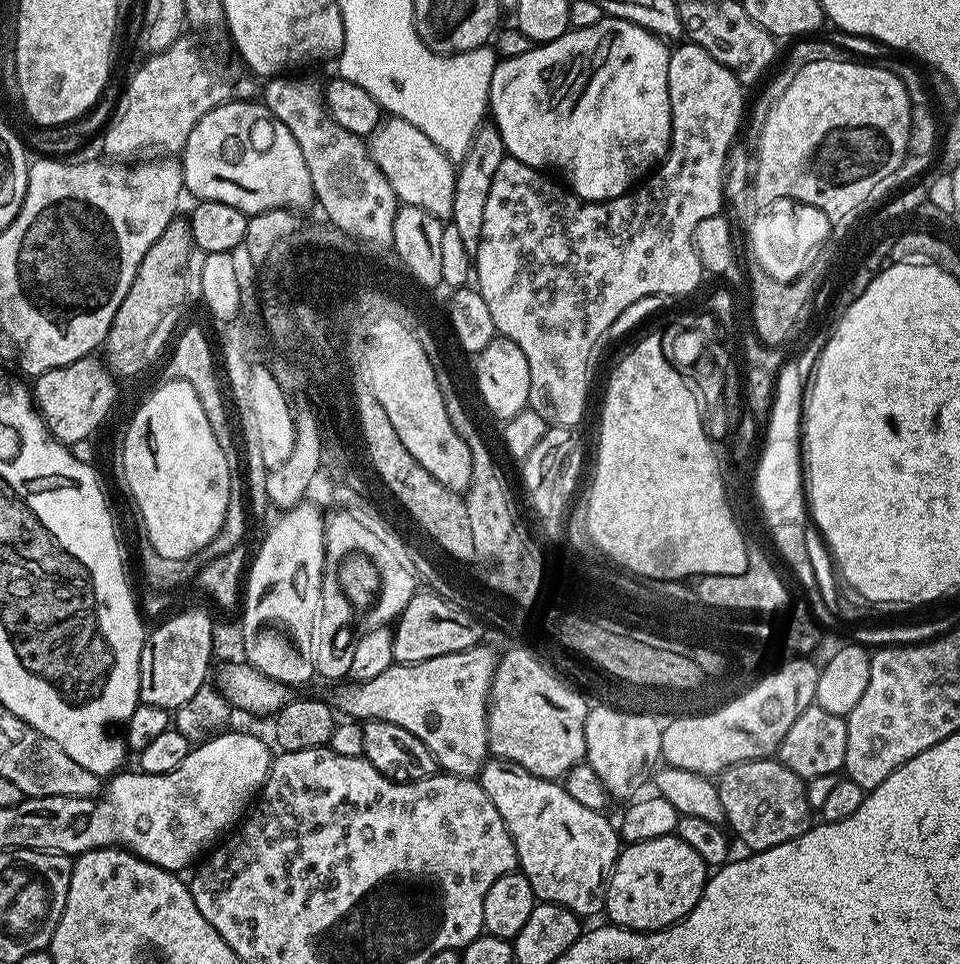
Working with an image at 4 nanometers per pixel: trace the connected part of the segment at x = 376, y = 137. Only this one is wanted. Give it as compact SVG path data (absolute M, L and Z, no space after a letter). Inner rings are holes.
M393 115L381 119L380 127L370 137L370 151L372 161L390 182L401 205L418 206L439 220L451 221L457 165L446 153L438 150L434 142L430 142L418 126L410 126L410 122Z

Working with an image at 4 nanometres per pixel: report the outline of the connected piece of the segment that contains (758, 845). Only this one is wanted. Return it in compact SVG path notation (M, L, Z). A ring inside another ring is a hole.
M751 759L731 765L719 774L716 789L731 835L735 839L737 836L752 852L796 840L813 823L814 810L808 805L806 781L779 759Z

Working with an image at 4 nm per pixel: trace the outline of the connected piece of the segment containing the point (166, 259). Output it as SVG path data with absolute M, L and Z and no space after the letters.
M183 216L172 219L158 238L158 242L154 242L154 246L150 246L150 250L146 250L146 258L142 258L142 262L134 274L134 282L130 286L122 306L118 306L118 314L114 314L114 322L110 322L110 330L102 345L102 359L108 365L109 372L117 378L136 376L139 372L154 367L156 359L160 355L162 355L161 357L165 355L166 349L177 331L176 323L179 322L180 315L184 312L184 299L188 296L188 259L191 258L192 252L194 253L192 231L189 230L188 221L189 219Z

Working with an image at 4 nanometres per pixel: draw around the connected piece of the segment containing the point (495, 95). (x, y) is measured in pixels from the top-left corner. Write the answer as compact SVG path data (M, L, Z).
M605 15L604 19L599 20L594 26L572 28L562 33L557 40L552 40L548 44L533 46L526 54L518 54L509 60L501 59L497 63L494 78L490 82L488 107L490 109L491 123L495 124L502 134L505 153L513 156L518 162L526 162L526 166L531 168L541 170L557 168L565 176L563 179L566 181L567 187L571 188L581 200L603 202L631 192L669 155L668 148L673 147L672 107L670 106L670 90L668 89L669 55L669 45L661 40L659 36L655 36L652 32L647 32L645 28L638 26L634 22L626 22L616 16Z

